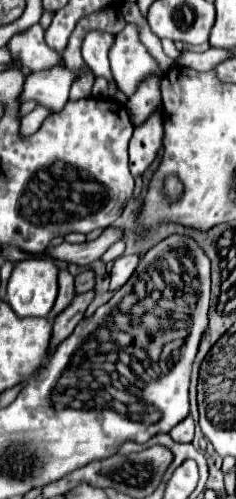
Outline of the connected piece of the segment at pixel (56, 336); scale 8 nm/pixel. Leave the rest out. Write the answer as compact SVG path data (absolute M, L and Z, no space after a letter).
M93 290L85 292L81 296L75 296L73 302L61 314L55 316L55 320L53 320L53 332L51 332L51 344L49 344L49 352L51 354L61 344L61 340L65 340L65 336L69 336L75 330L75 326L83 320L83 314L85 314L87 306L91 304L93 296L95 296Z

